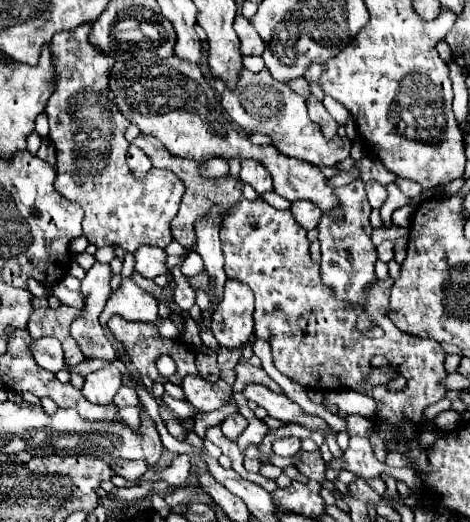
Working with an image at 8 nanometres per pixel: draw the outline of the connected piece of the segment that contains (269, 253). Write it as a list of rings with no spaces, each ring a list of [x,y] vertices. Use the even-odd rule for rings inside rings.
[[[257,197],[255,201],[247,201],[247,199],[239,201],[237,209],[229,213],[225,225],[221,227],[221,245],[225,255],[227,277],[245,283],[255,295],[255,313],[253,313],[255,337],[271,343],[275,367],[283,375],[287,375],[289,379],[297,381],[303,387],[317,389],[317,391],[355,389],[361,393],[369,393],[381,403],[379,419],[391,421],[393,427],[403,427],[405,421],[423,425],[425,419],[421,411],[427,405],[433,405],[445,397],[447,391],[445,387],[439,385],[439,381],[447,375],[443,369],[443,361],[445,361],[443,347],[437,345],[437,341],[419,339],[409,333],[403,333],[393,325],[393,321],[387,315],[389,289],[393,287],[393,279],[373,283],[373,289],[369,289],[369,301],[365,303],[365,309],[349,309],[349,305],[337,305],[337,301],[333,301],[333,297],[329,297],[329,293],[321,289],[319,265],[313,265],[309,257],[307,231],[293,221],[293,215],[289,211],[277,211],[261,197]],[[373,355],[385,355],[389,363],[401,367],[401,373],[407,379],[407,387],[403,391],[391,393],[385,385],[373,387],[365,383],[365,375],[371,369]]]

